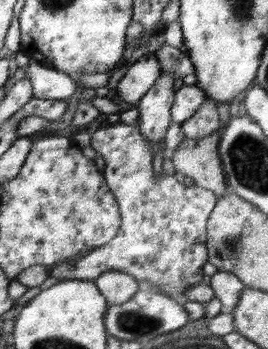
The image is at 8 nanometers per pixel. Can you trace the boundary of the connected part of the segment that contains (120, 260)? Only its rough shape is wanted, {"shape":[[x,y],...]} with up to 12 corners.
{"shape":[[102,124],[121,230],[49,269],[122,271],[184,302],[219,197],[157,175],[138,124]]}

